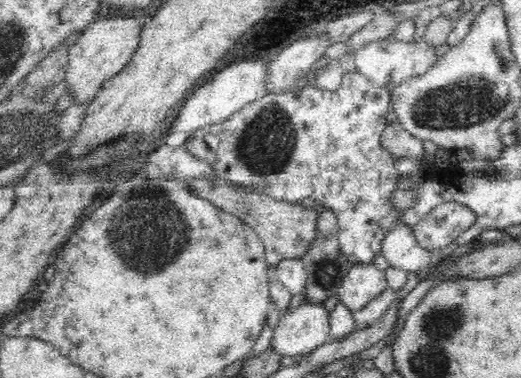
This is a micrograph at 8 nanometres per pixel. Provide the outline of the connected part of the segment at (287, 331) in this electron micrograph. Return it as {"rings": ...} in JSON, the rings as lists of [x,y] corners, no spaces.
{"rings":[[[322,303],[300,304],[280,317],[270,347],[284,356],[310,353],[327,343],[329,329],[330,313]]]}

